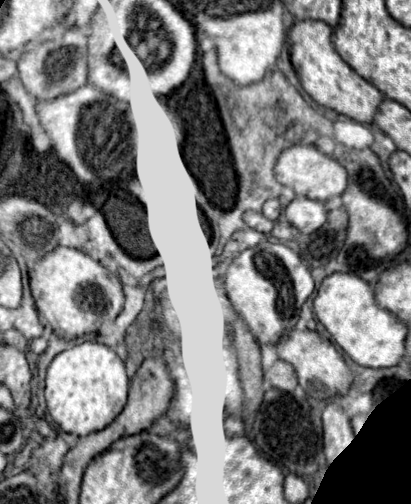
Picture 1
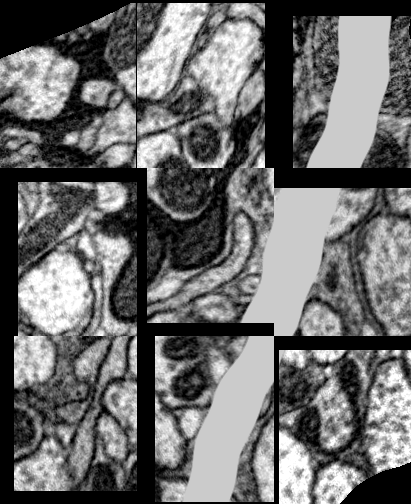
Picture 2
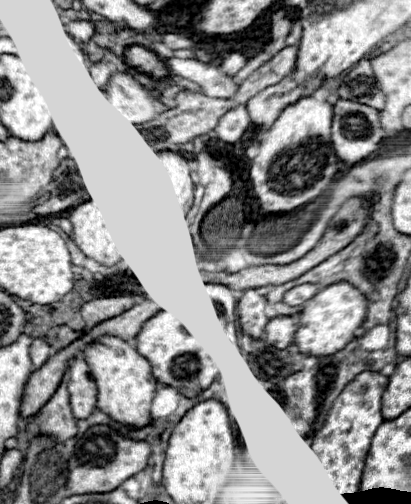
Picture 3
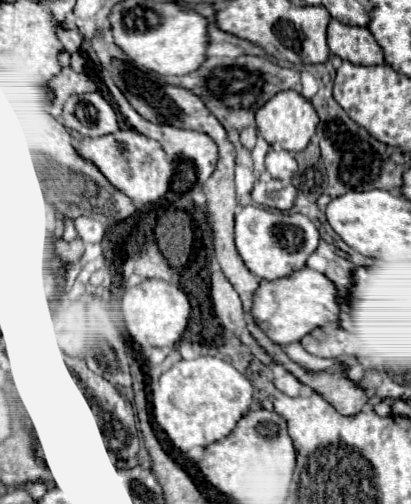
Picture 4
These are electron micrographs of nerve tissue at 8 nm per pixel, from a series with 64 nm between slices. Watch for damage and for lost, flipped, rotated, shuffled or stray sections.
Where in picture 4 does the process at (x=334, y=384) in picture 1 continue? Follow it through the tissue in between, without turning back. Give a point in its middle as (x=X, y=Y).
(x=286, y=308)

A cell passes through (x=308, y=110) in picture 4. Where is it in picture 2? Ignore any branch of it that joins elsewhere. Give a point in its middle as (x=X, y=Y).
(x=321, y=330)

